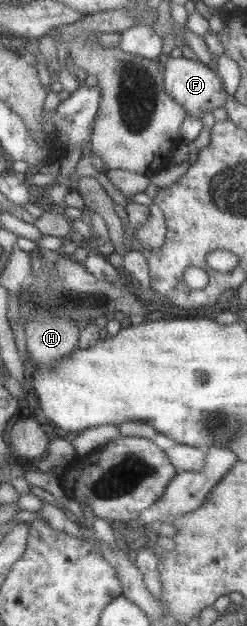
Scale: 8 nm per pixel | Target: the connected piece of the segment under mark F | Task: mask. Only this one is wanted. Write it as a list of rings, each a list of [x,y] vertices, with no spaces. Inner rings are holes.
[[[170,57],[164,67],[166,91],[179,104],[185,107],[188,118],[198,118],[204,115],[204,112],[211,112],[214,108],[222,108],[227,100],[227,93],[222,88],[222,82],[216,72],[212,72],[210,65],[190,58],[172,58]]]

